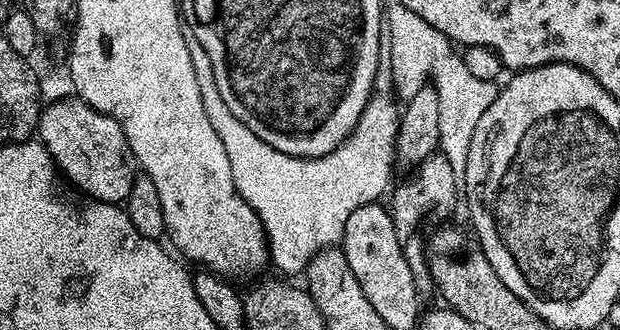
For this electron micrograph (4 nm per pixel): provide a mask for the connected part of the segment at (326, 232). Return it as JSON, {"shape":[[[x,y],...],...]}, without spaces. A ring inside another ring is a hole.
{"shape":[[[386,21],[380,22],[379,41],[383,46],[380,46],[377,57],[377,73],[373,77],[371,96],[353,133],[337,149],[333,149],[333,153],[325,153],[321,157],[312,159],[293,157],[273,149],[273,145],[261,141],[261,137],[257,137],[257,133],[253,133],[253,129],[249,129],[245,121],[237,121],[229,105],[221,101],[221,93],[213,77],[213,65],[209,65],[209,57],[205,49],[201,49],[201,41],[193,37],[193,29],[189,29],[186,25],[181,29],[181,37],[185,37],[187,42],[189,58],[193,61],[193,73],[197,73],[197,89],[201,89],[201,105],[205,105],[205,117],[209,117],[209,125],[213,125],[217,137],[221,137],[221,145],[225,145],[225,153],[229,153],[229,169],[233,169],[233,181],[237,185],[237,193],[257,213],[267,234],[270,262],[283,267],[284,273],[282,274],[287,277],[295,277],[291,275],[297,274],[298,271],[299,274],[306,272],[311,259],[319,251],[334,248],[342,240],[345,233],[345,221],[349,221],[349,213],[353,213],[353,209],[361,209],[361,205],[369,205],[382,200],[392,186],[391,170],[397,167],[395,142],[397,141],[401,103],[395,97],[395,86],[393,85],[393,65],[390,48],[387,46],[389,25]]]}

